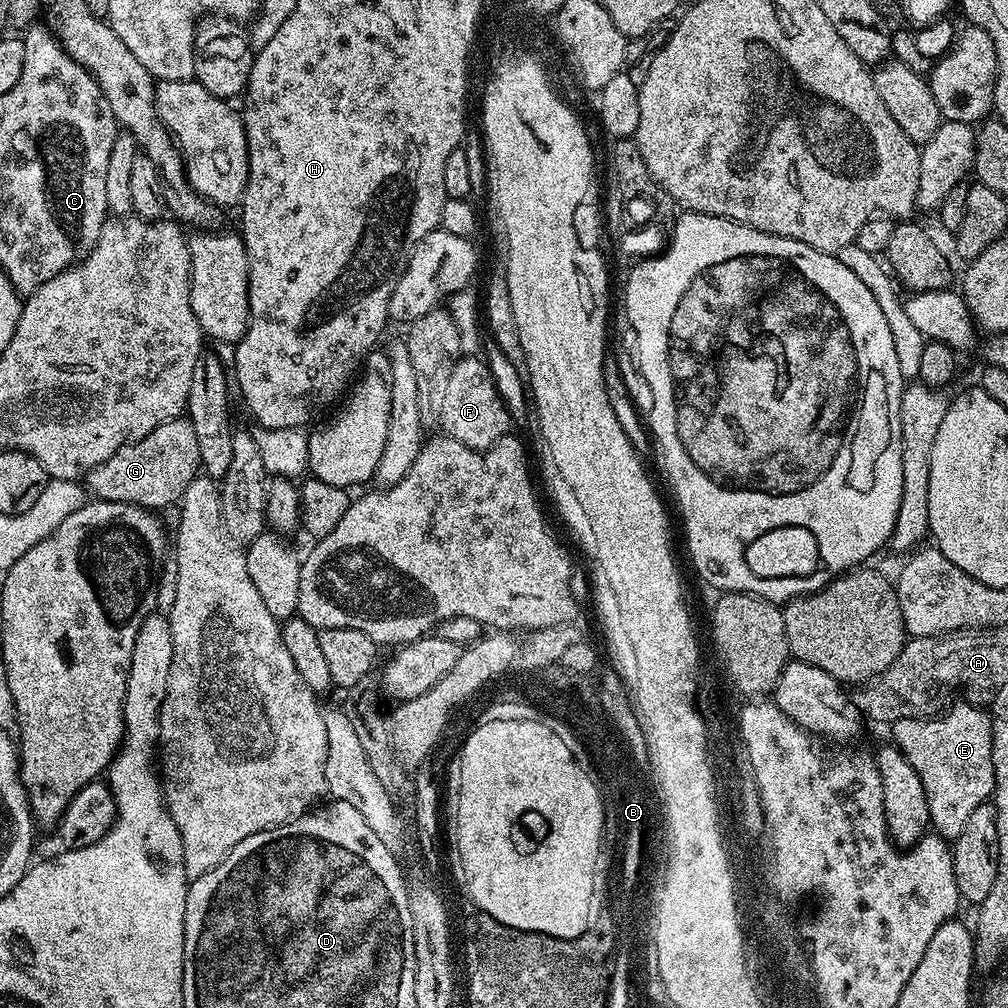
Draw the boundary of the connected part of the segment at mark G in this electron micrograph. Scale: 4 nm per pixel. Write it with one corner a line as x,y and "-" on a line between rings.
187,418
162,422
158,430
150,430
146,438
124,444
106,462
91,468
86,477
86,488
95,499
119,504
136,504
140,508
160,510
179,505
186,486
201,471
198,454
198,434

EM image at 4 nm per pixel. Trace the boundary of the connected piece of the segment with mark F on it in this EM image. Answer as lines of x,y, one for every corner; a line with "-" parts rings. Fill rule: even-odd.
465,355
456,360
450,380
447,383
446,398
443,399
439,427
443,435
462,442
479,452
494,446
504,436
509,435
510,417
491,376
491,370
483,359

